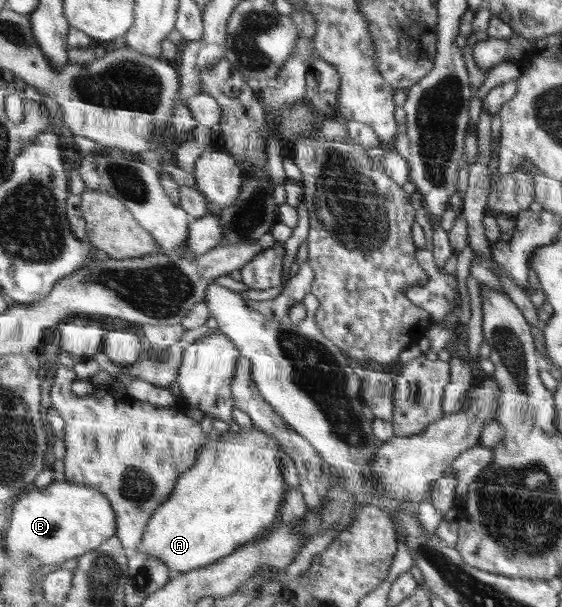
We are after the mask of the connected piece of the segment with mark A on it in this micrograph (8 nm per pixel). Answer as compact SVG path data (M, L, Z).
M235 428L227 429L220 438L211 437L211 441L206 443L203 448L199 448L197 452L196 460L189 469L186 469L185 473L182 473L176 481L173 492L169 494L169 497L153 512L150 516L147 527L145 528L144 537L142 537L142 543L138 547L138 551L144 554L149 554L158 557L161 561L167 564L170 570L178 572L187 572L189 570L200 568L205 565L213 565L216 561L227 557L230 553L233 553L236 549L253 543L259 536L268 533L277 523L279 515L278 511L284 501L284 492L287 490L286 485L283 482L282 465L280 464L280 454L282 449L278 444L278 441L266 433L263 433L257 428Z

